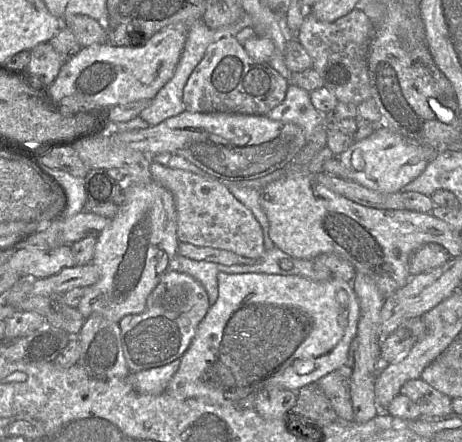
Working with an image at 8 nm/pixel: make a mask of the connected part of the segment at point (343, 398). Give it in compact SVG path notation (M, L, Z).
M346 364L316 382L330 400L338 420L353 421L353 407L350 399L350 377L352 369Z

